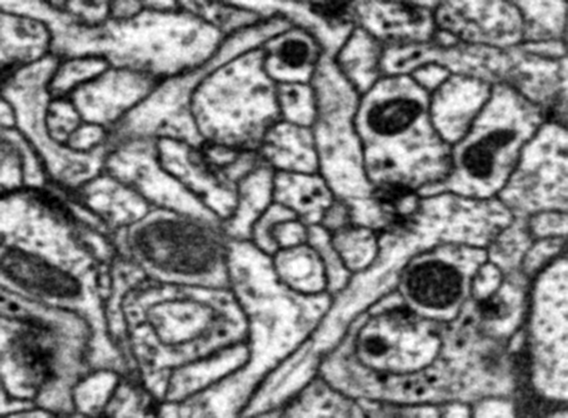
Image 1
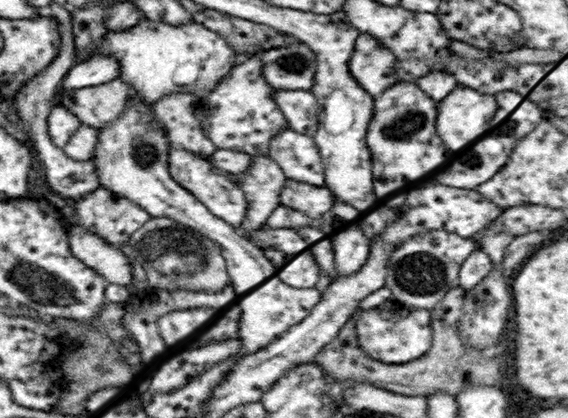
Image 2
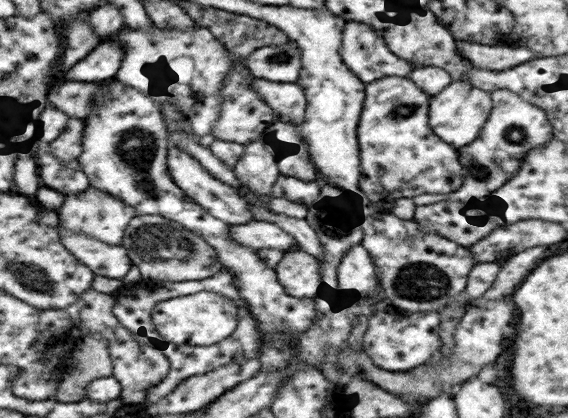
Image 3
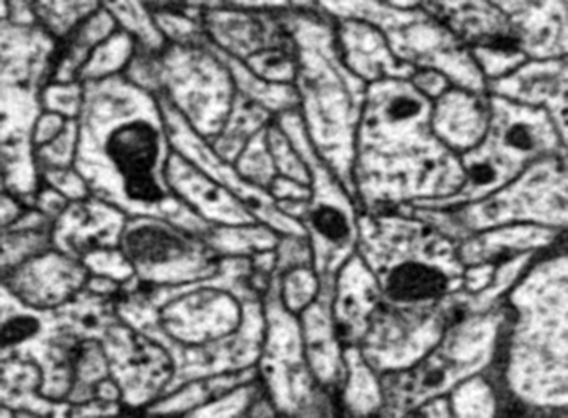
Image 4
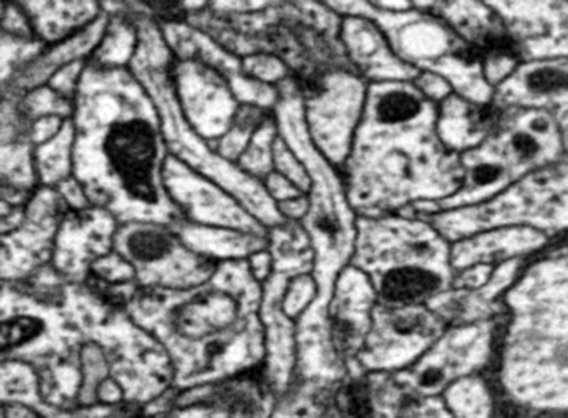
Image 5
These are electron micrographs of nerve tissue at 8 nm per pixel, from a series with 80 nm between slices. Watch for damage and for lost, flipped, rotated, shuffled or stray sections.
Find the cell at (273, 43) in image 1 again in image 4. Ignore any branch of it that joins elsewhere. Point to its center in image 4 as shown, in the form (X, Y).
(274, 66)

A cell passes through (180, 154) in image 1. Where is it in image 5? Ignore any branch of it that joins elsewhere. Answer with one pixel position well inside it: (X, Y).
(203, 203)

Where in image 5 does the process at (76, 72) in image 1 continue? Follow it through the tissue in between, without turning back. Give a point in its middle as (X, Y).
(116, 50)

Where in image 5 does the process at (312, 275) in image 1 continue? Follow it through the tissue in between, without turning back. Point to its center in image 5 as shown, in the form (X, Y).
(302, 290)

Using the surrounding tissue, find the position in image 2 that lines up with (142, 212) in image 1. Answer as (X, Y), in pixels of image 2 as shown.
(148, 218)

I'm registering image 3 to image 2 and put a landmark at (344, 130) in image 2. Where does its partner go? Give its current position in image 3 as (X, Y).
(334, 119)

